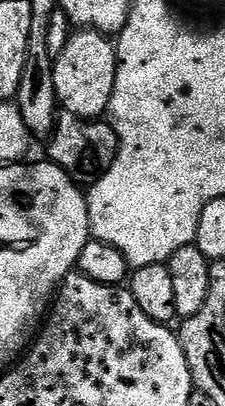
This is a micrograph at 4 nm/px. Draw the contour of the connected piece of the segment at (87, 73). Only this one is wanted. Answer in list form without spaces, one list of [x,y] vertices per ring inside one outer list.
[[[74,31],[67,46],[63,46],[63,54],[54,59],[53,73],[57,102],[64,111],[83,120],[104,117],[109,111],[109,103],[115,90],[117,50],[114,41],[103,32]]]

